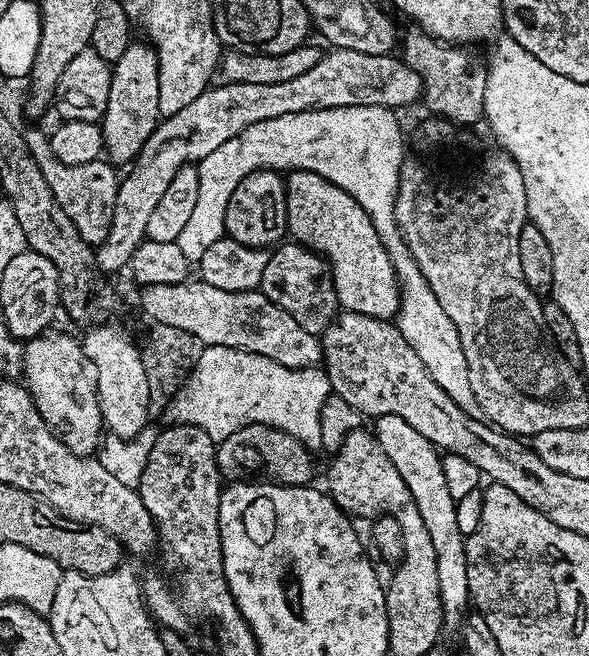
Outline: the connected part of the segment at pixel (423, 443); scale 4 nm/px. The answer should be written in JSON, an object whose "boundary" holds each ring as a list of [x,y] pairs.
{"boundary":[[[397,416],[375,417],[374,435],[382,446],[386,458],[394,462],[398,474],[402,474],[402,482],[406,482],[406,490],[410,490],[410,498],[414,498],[414,506],[418,506],[418,514],[422,514],[422,523],[430,534],[430,542],[434,546],[434,558],[438,562],[438,590],[442,594],[442,610],[444,622],[449,629],[459,629],[466,609],[470,604],[468,579],[466,578],[466,535],[458,530],[455,514],[456,500],[450,498],[450,489],[446,486],[446,470],[441,453],[406,418]]]}

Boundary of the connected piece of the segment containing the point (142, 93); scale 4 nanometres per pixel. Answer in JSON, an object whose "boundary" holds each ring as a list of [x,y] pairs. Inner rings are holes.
{"boundary":[[[144,42],[129,43],[126,54],[122,54],[122,58],[115,61],[112,68],[110,98],[102,121],[107,159],[117,165],[124,164],[127,160],[135,161],[160,119],[156,49]]]}

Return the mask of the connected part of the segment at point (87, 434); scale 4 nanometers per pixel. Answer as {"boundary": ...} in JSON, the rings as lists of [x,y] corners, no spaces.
{"boundary":[[[48,330],[24,344],[23,383],[40,411],[40,417],[62,437],[73,452],[92,454],[102,439],[104,419],[96,393],[96,373],[84,356],[79,339]]]}

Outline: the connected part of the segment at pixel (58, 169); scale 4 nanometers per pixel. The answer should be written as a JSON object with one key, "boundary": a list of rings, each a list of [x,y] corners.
{"boundary":[[[32,128],[29,132],[25,131],[23,137],[30,154],[42,170],[58,206],[68,215],[70,222],[74,222],[78,234],[87,244],[100,245],[112,225],[118,187],[118,175],[116,176],[115,172],[117,169],[104,158],[94,162],[82,162],[82,166],[66,166],[54,158],[45,133],[42,134],[38,129]]]}

